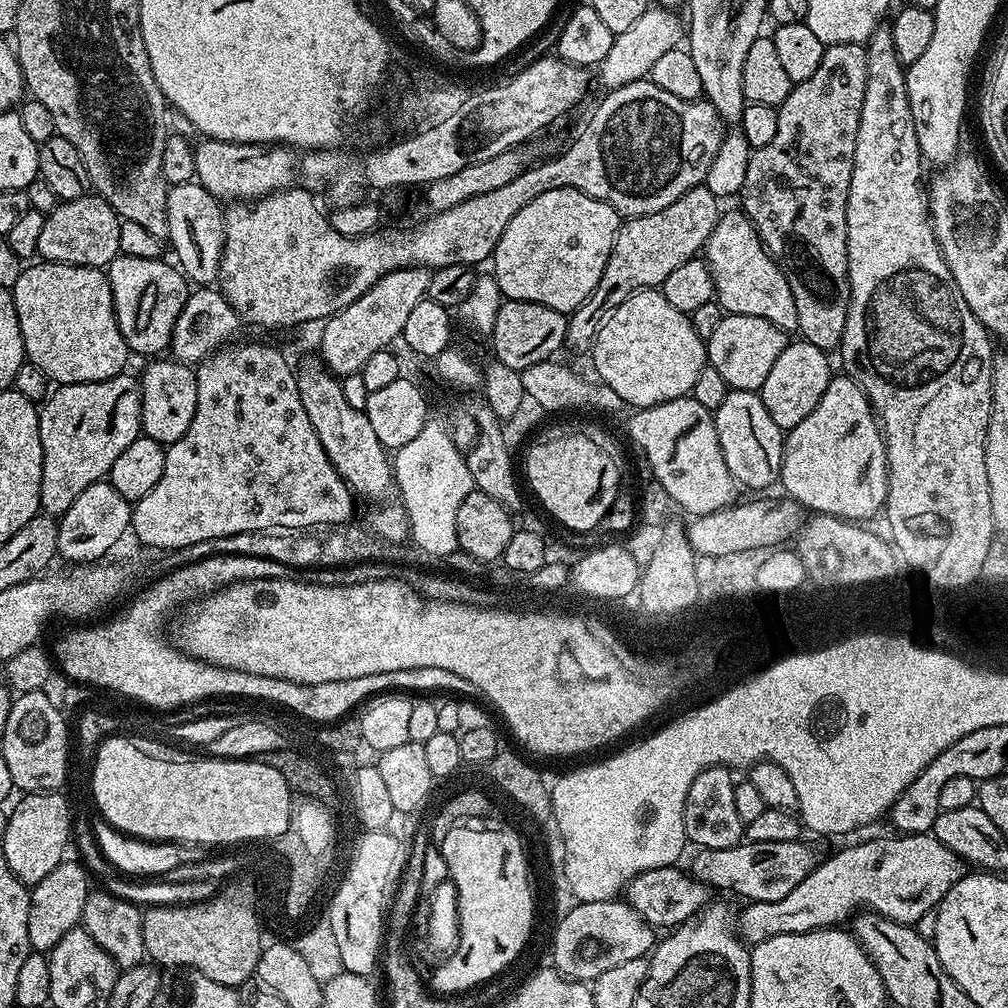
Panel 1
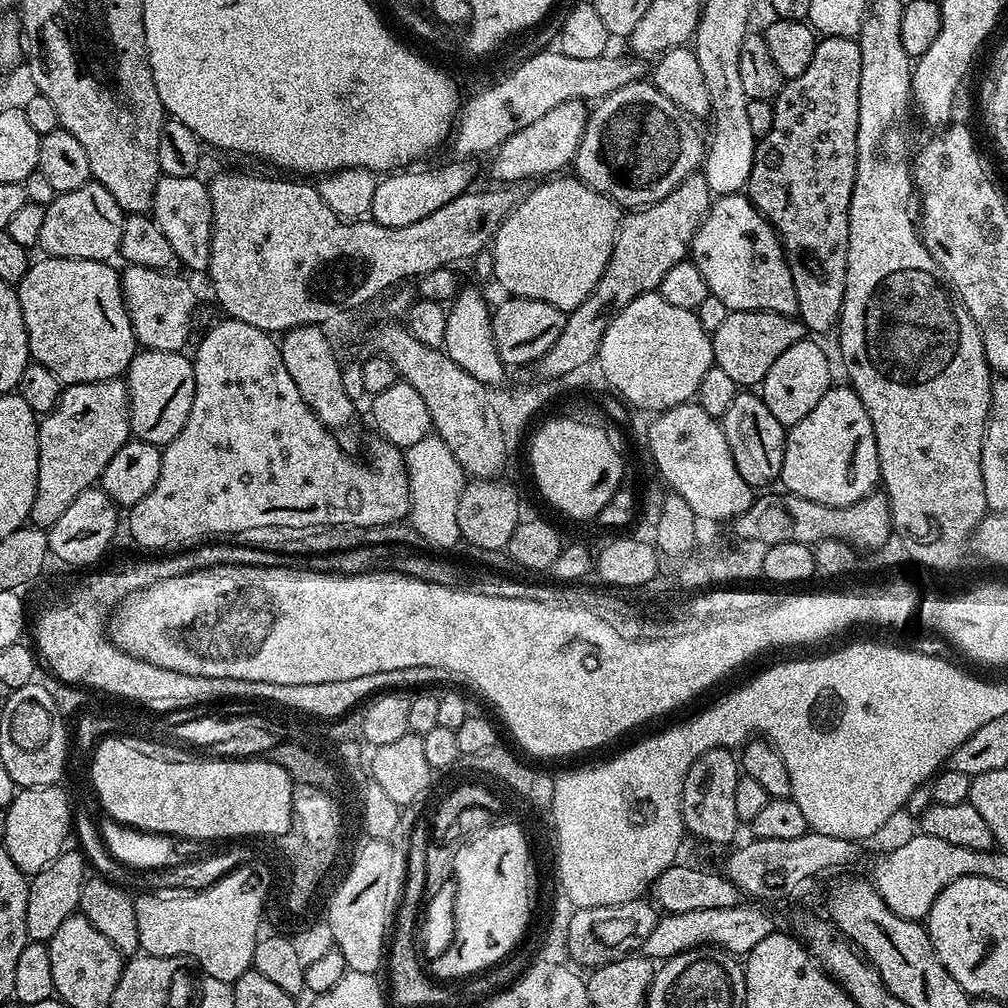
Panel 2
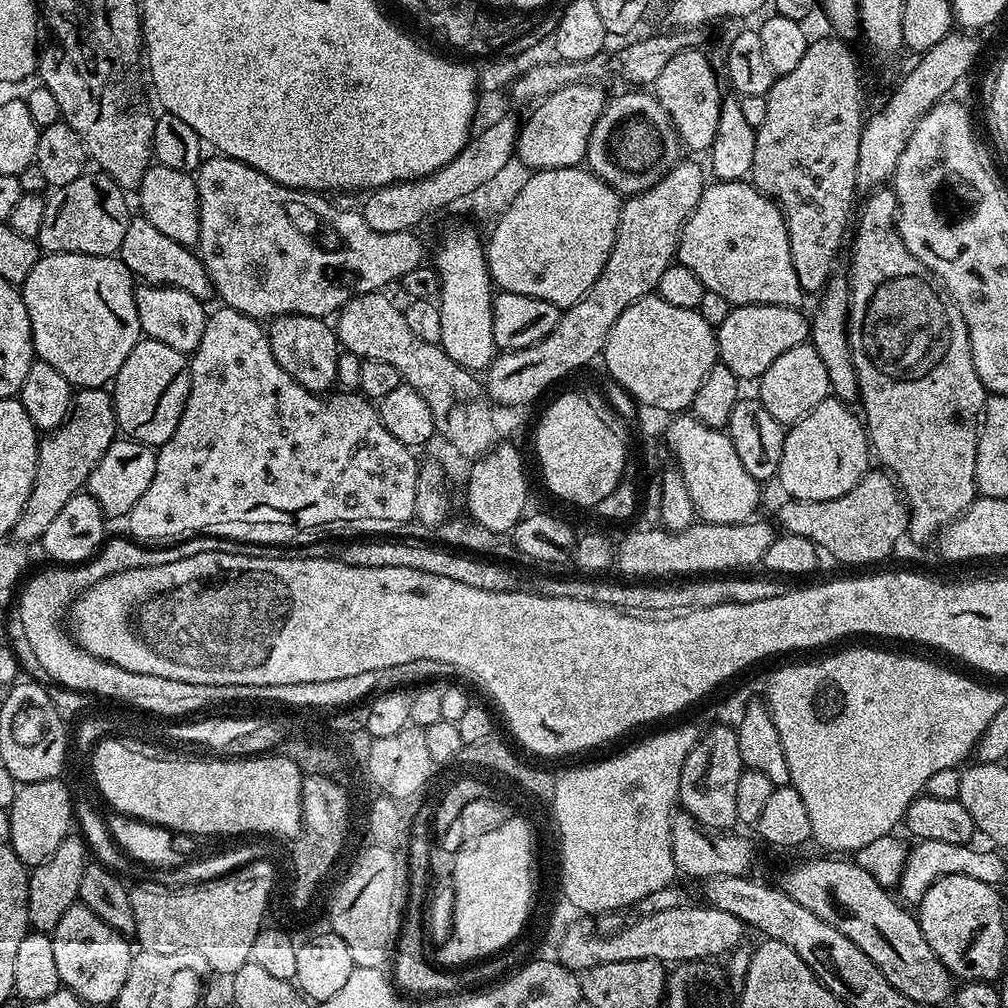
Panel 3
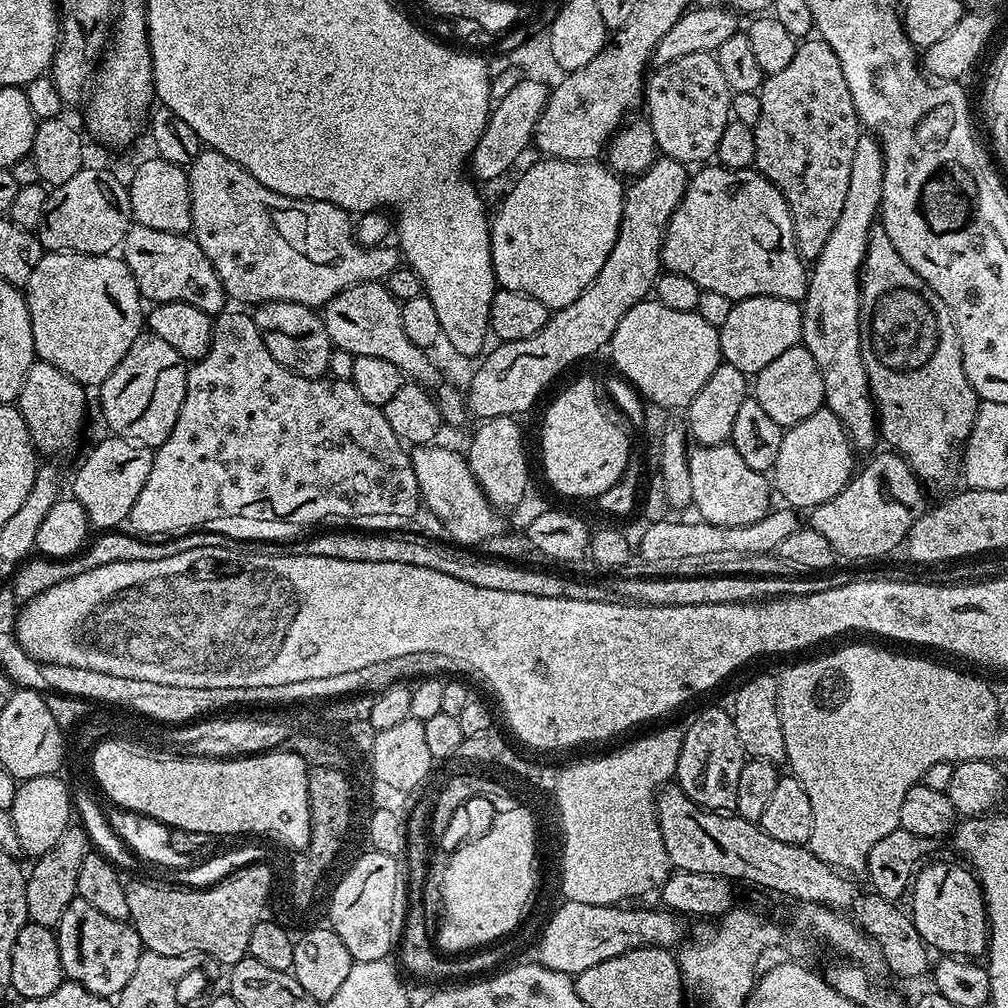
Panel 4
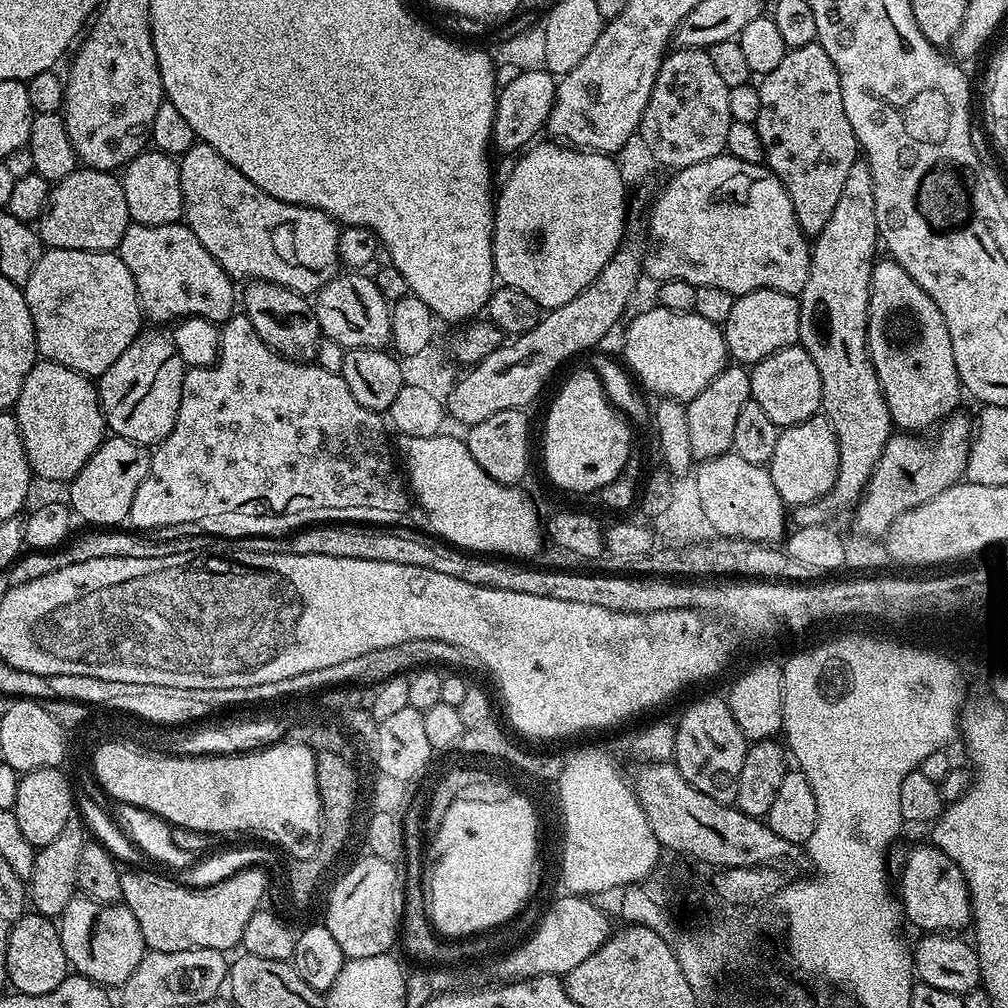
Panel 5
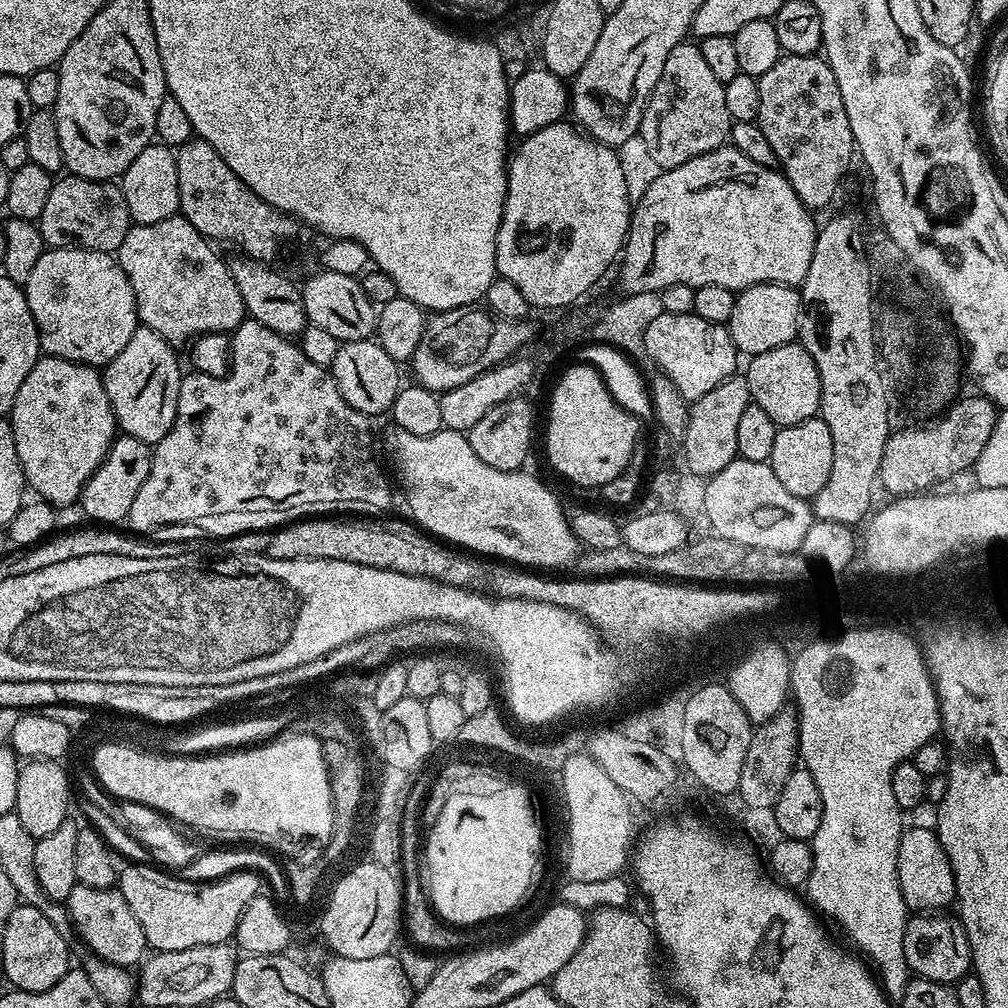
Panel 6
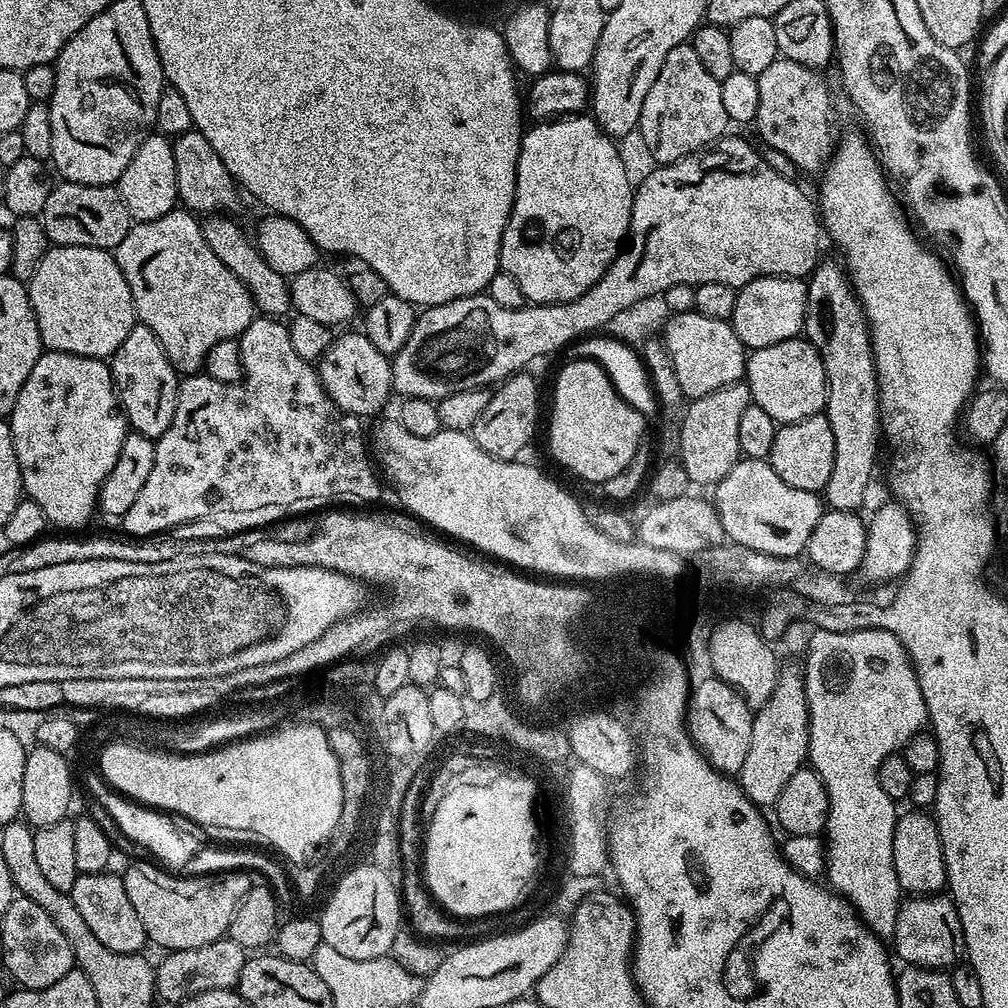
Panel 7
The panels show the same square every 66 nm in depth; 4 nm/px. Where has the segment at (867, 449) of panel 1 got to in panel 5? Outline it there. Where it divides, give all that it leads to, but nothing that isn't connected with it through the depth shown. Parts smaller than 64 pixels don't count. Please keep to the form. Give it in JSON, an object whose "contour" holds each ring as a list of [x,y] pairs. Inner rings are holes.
{"contour":[[[817,414],[801,424],[791,424],[783,429],[778,438],[778,446],[774,446],[774,454],[766,467],[774,482],[774,490],[778,490],[785,505],[813,504],[815,500],[821,500],[830,490],[830,486],[834,486],[834,478],[838,478],[838,442],[832,423],[825,420],[823,415]]]}

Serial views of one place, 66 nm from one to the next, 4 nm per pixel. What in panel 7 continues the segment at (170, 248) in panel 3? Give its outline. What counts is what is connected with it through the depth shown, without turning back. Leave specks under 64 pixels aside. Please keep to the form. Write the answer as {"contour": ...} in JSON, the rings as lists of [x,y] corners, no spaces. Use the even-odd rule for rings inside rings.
{"contour":[[[173,210],[162,214],[162,218],[133,223],[114,255],[126,278],[126,286],[130,286],[137,321],[154,330],[154,338],[158,338],[162,350],[166,350],[177,373],[199,373],[210,350],[214,350],[218,342],[239,338],[258,315],[250,290],[246,290],[238,274],[227,268],[218,259],[218,254],[210,250],[201,221],[187,210]]]}

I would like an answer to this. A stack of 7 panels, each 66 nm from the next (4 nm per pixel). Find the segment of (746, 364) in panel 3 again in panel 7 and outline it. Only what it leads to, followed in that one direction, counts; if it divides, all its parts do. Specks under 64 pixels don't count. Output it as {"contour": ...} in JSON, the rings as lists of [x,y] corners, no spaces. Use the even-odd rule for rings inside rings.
{"contour":[[[759,276],[744,284],[736,293],[734,314],[731,318],[734,334],[743,342],[745,349],[755,350],[762,346],[774,346],[774,342],[795,340],[804,331],[804,315],[808,301],[808,285],[798,276]]]}

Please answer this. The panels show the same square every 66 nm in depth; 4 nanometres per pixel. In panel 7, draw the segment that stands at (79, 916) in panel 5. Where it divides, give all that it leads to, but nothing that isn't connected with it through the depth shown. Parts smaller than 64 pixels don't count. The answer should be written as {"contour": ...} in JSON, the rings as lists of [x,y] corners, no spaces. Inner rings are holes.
{"contour":[[[88,872],[77,875],[70,893],[74,906],[78,906],[78,914],[82,914],[82,922],[90,928],[90,934],[106,946],[106,950],[114,950],[118,954],[140,954],[145,951],[144,944],[148,940],[146,930],[126,895],[123,875],[112,872]]]}

